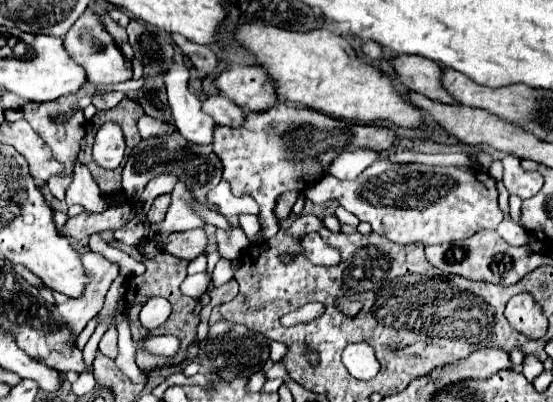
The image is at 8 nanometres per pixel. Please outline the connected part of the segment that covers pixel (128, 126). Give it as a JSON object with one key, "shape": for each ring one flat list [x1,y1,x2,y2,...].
{"shape":[[124,99,120,101,114,109,108,109,108,111,98,111,92,121,88,121,88,127,86,127,85,141,82,141,82,147,80,147,80,161,86,163,86,159,92,159,92,146,94,143,94,136,96,129,104,123,104,121,116,121,122,131,124,131,124,139,126,139,126,153,132,151,132,147,138,145,140,141,140,133,136,129,136,121,144,115,144,111,140,109,138,103,134,103,132,99]]}

